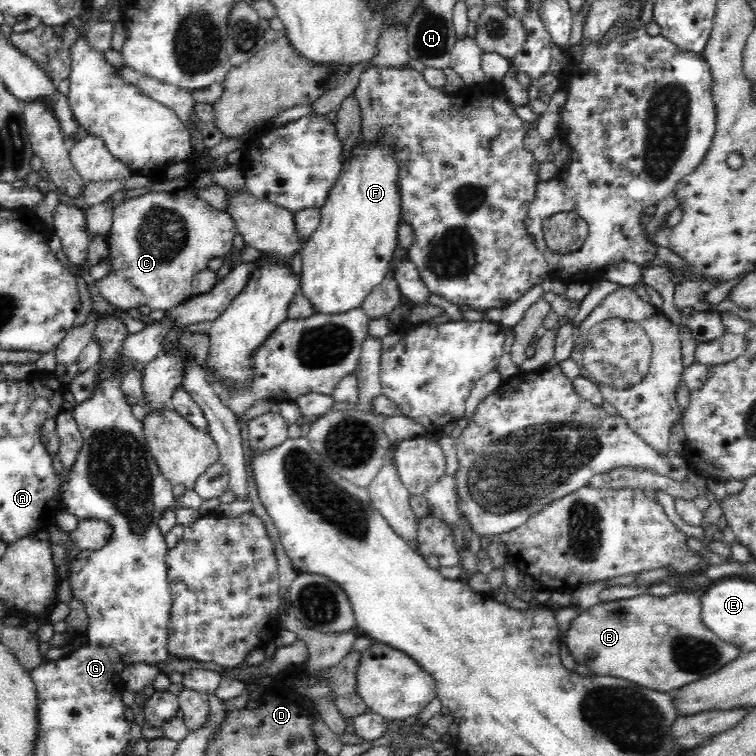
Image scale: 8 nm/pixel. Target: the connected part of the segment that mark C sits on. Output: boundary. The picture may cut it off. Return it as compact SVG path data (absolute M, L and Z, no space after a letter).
M192 189L186 190L174 190L173 192L153 192L136 196L136 198L126 199L121 202L113 210L113 221L112 221L112 230L107 234L107 243L110 253L110 260L112 262L112 270L106 278L102 278L94 282L100 296L107 300L110 304L114 304L117 308L122 308L127 311L130 308L138 308L140 305L148 306L151 310L170 310L175 306L182 304L184 301L191 299L194 294L192 292L192 280L198 272L208 269L208 262L212 258L222 258L231 252L232 240L234 234L236 234L237 227L236 222L233 222L233 219L230 218L230 215L224 211L212 209L210 205L204 203L204 200L200 199Z

